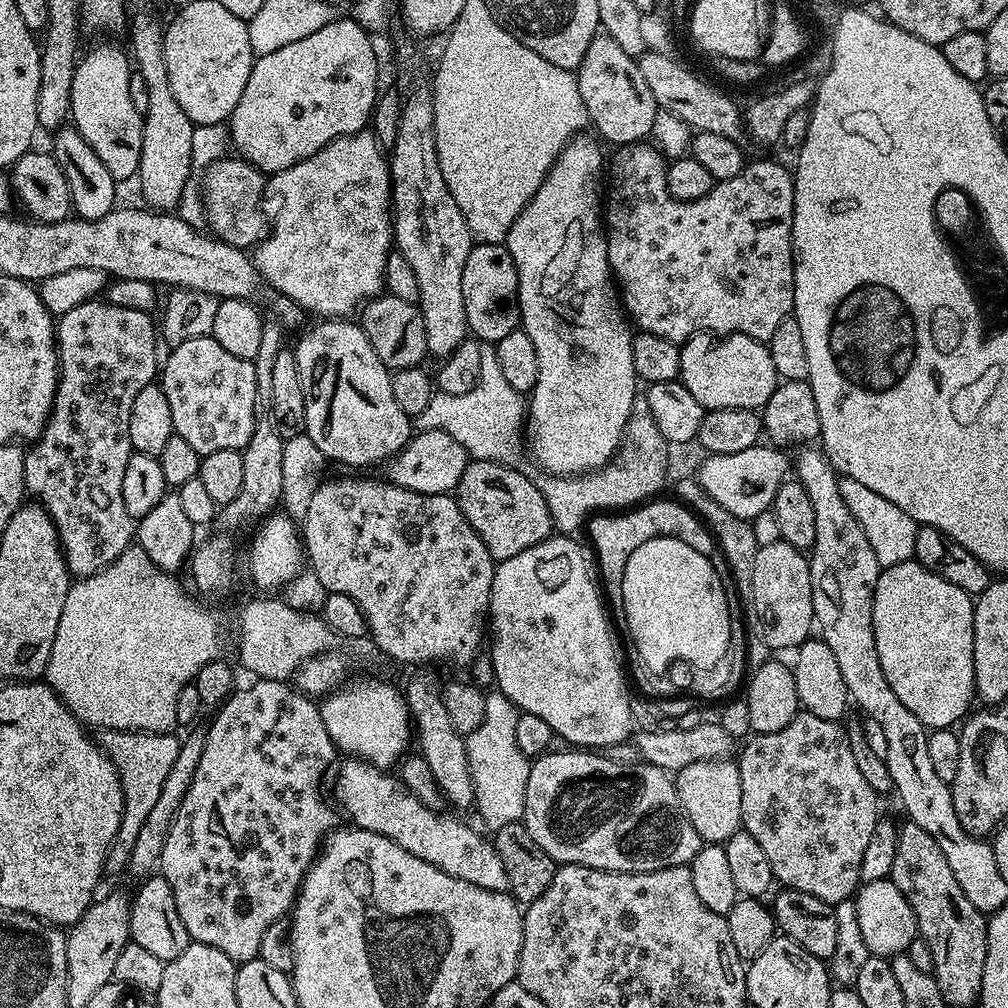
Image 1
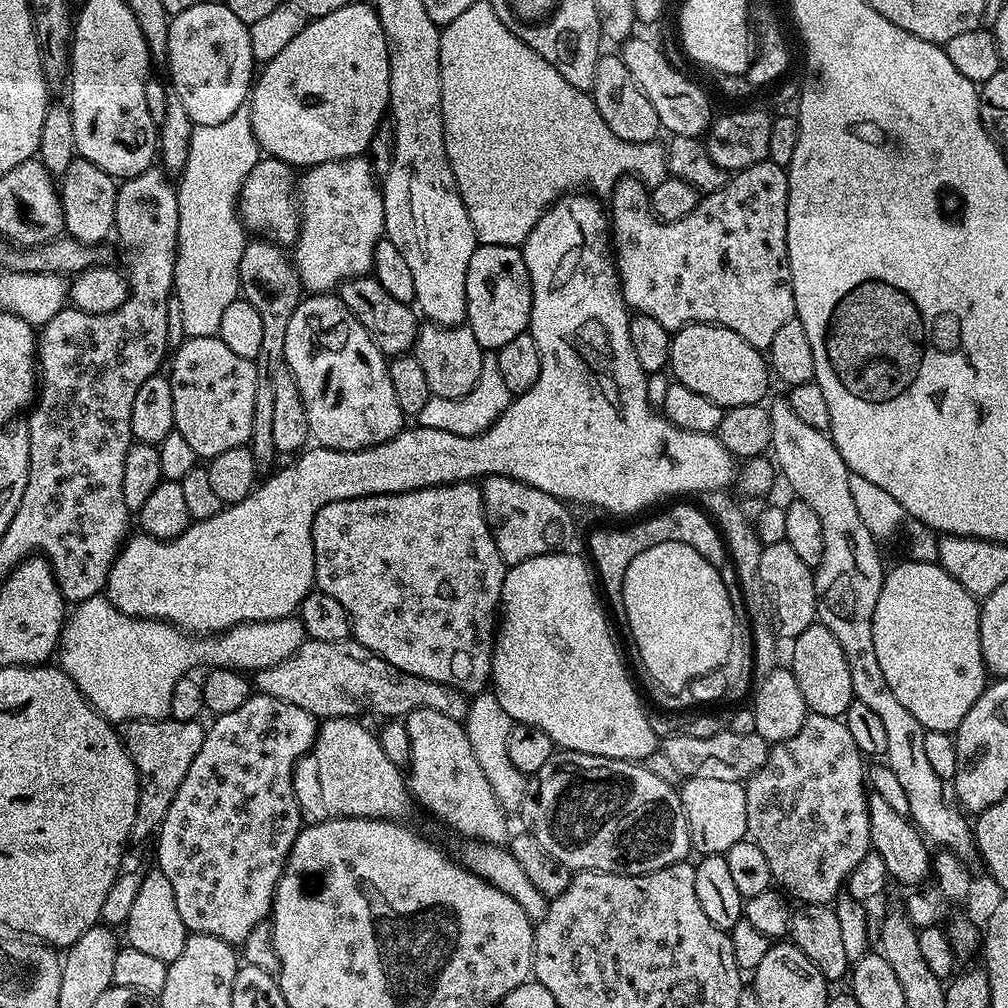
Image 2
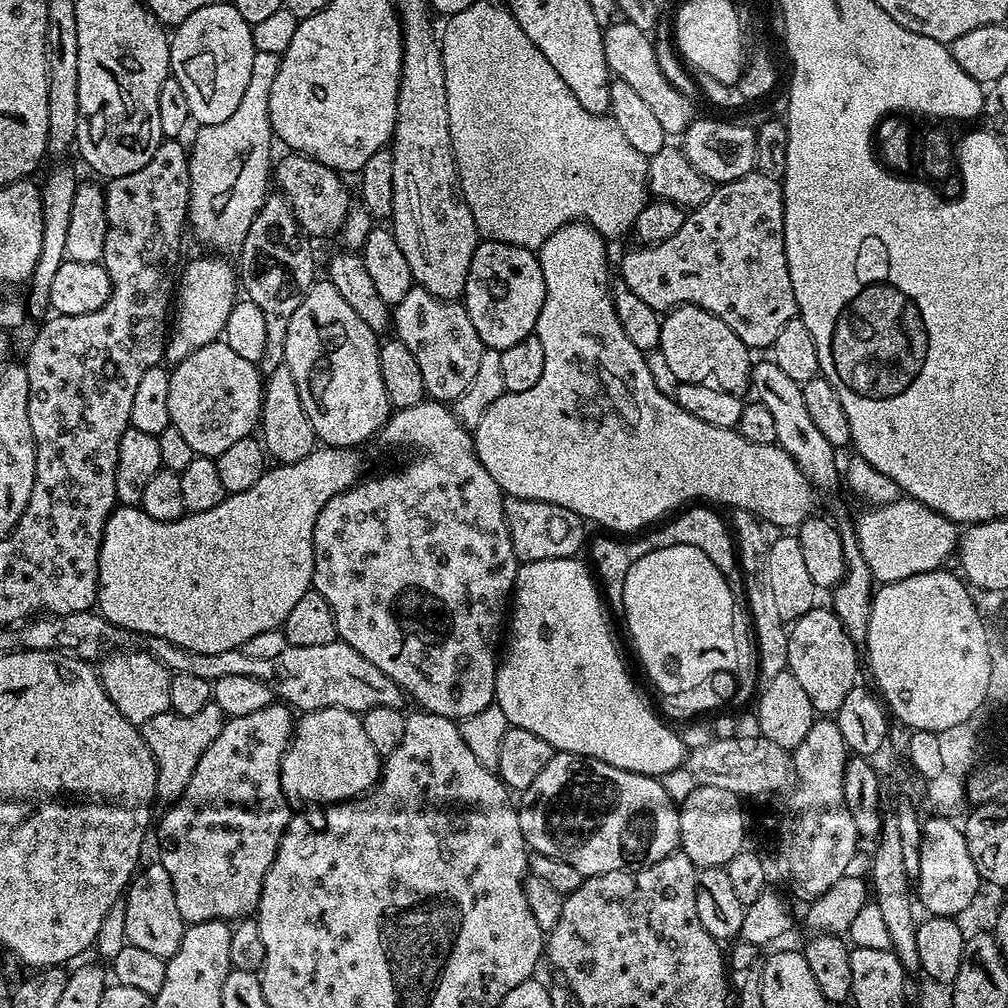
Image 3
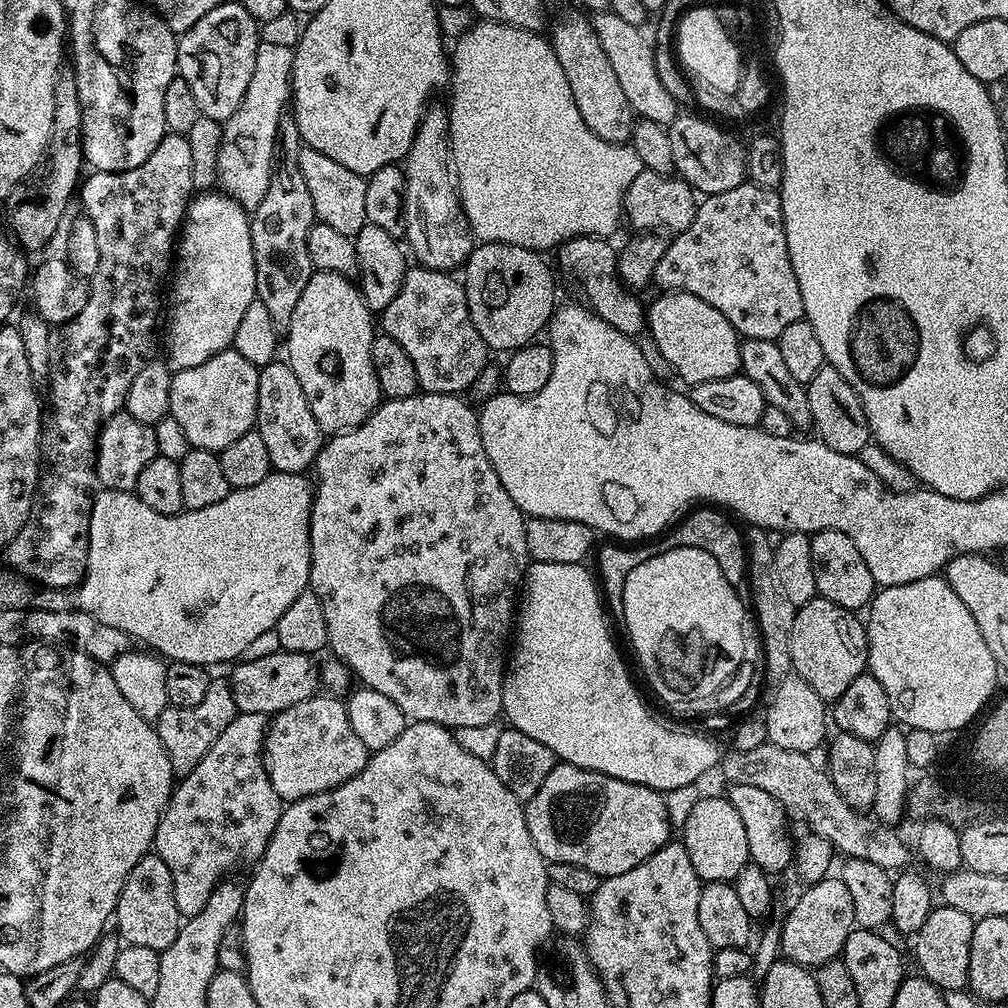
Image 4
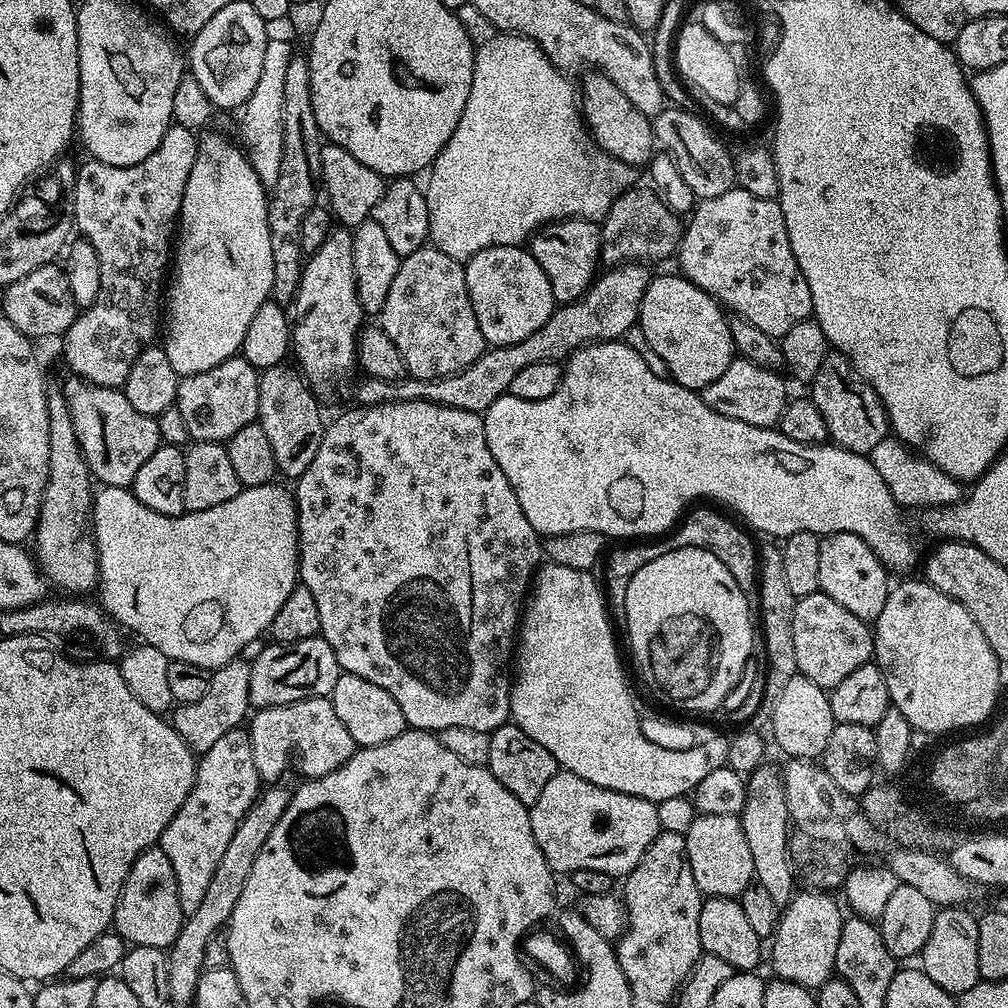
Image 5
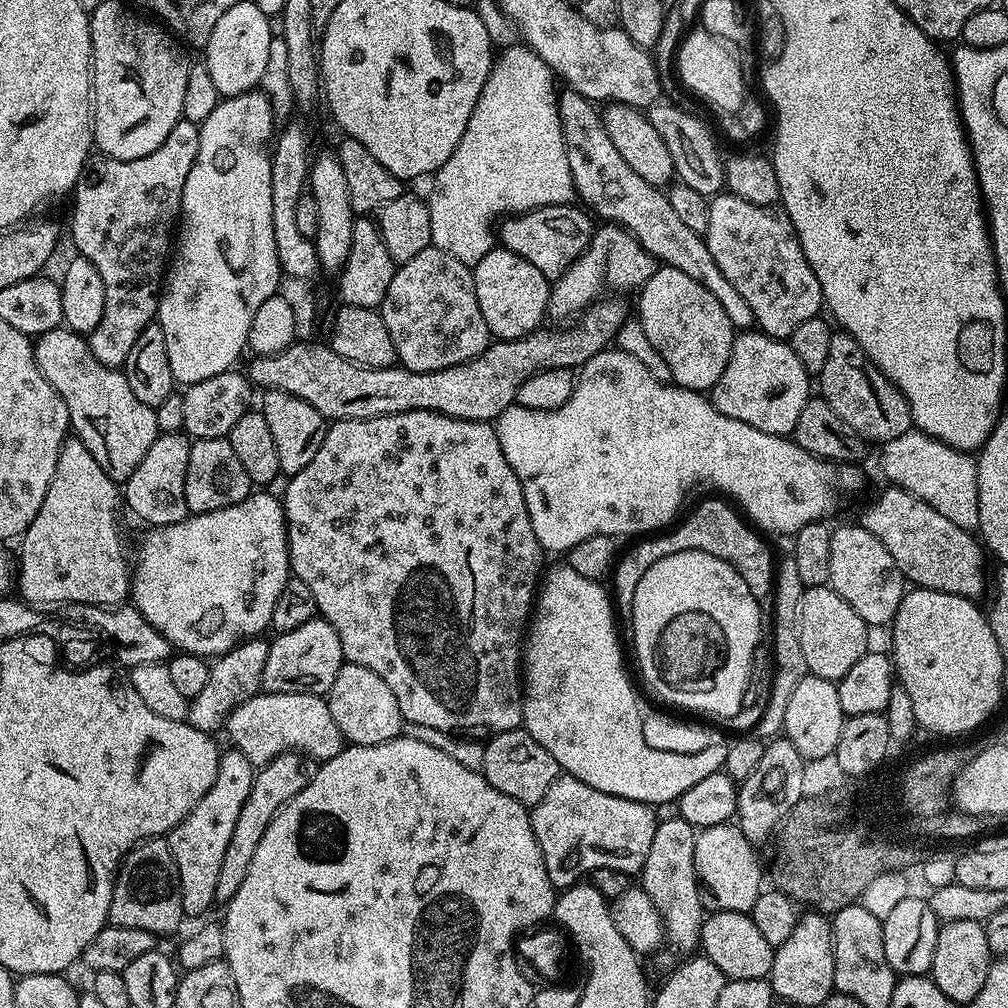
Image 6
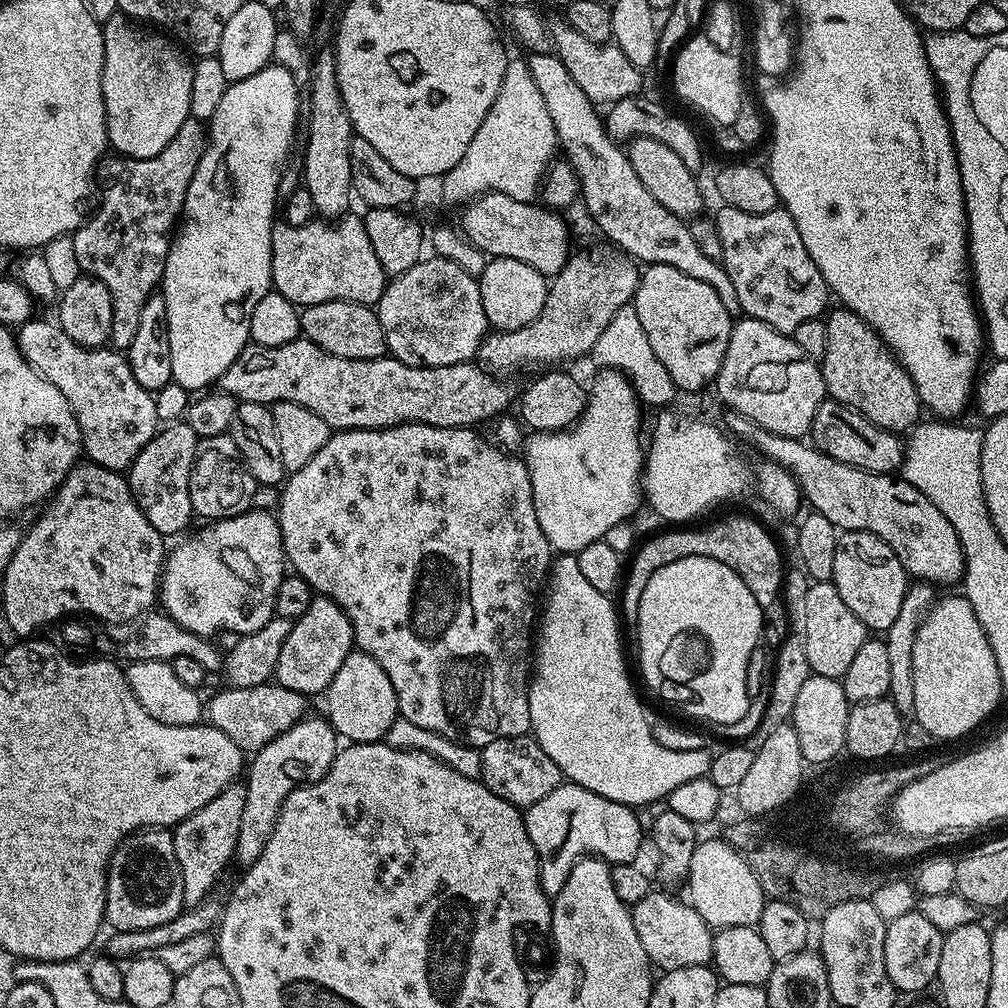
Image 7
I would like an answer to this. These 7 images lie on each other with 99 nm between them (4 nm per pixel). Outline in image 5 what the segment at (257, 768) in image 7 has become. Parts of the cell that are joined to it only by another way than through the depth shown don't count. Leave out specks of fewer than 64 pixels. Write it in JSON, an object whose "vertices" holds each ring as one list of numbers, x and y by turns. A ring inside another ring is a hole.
{"vertices":[[284,786,265,787,242,818,242,822,238,822,238,830,234,830,234,838,230,838,225,852,222,853,222,859,214,869,214,875,210,877,210,886,206,886,206,894,202,897,202,902,198,902,198,910,187,913,178,938,167,949,170,970,169,1001,173,1005,191,1005,196,996,198,978,205,971,206,942,210,942,210,938,214,938,214,934,221,931,234,914,238,894,242,894,242,886,246,878,250,878,250,870,254,867,254,858,258,858,258,850,262,850,266,838,270,838,270,830,274,830,278,818,282,818,286,806,292,801,292,792,280,787]]}

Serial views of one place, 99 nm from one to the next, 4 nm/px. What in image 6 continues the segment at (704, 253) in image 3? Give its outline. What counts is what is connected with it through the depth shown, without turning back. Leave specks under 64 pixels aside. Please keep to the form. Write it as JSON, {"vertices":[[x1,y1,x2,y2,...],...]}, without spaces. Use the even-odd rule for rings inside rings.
{"vertices":[[731,194,713,195,708,205,708,225,702,235,704,244,710,250,710,258,714,258,714,262,718,264,718,270,722,270,722,274,730,280,734,290,738,290,738,294,742,294,742,298,746,298,746,303,750,305,750,310,754,310,755,327,759,331,765,332,767,336,773,336,775,340,787,341,794,334,794,330,798,330,798,326,802,326,802,322,806,322,806,318,814,318,821,315,824,308,822,286,818,286,818,278,814,274,814,270,810,270,810,262,806,262,806,258,802,254,802,246,798,242,796,231,790,222,790,218,779,207,754,206,750,202,742,202,742,198]]}

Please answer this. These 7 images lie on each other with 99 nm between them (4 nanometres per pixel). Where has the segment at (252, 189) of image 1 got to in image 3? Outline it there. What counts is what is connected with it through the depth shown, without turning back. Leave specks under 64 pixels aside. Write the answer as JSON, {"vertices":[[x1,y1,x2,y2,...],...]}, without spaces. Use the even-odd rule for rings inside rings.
{"vertices":[[284,154,274,164,274,184,282,193,296,214,296,220,309,237,330,236,339,233,344,226,352,200,348,197,348,188,344,185,345,177,312,160,308,156,299,154]]}

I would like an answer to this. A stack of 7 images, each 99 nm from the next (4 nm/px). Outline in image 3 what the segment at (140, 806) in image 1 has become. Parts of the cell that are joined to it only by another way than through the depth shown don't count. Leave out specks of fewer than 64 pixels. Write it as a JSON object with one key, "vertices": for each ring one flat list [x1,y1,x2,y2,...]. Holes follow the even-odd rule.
{"vertices":[[207,704,198,710,198,714,183,716,171,710,162,714,154,714,146,723,139,725,144,741,150,746,152,757,156,763,156,798,164,806,170,806,190,786,190,774,194,774,194,766,198,766,198,758,210,750,210,742,218,738,224,728,224,711,216,704]]}

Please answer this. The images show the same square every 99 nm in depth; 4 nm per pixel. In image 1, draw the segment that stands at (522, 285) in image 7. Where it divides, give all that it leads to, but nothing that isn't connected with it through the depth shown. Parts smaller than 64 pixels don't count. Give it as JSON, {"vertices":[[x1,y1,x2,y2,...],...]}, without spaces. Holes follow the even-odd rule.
{"vertices":[[477,243,466,258,466,267,462,270,462,298,466,302,466,318,469,333,481,342,495,342,506,338,506,334,517,331,520,324,520,306,517,303,518,270,510,250,504,244]]}

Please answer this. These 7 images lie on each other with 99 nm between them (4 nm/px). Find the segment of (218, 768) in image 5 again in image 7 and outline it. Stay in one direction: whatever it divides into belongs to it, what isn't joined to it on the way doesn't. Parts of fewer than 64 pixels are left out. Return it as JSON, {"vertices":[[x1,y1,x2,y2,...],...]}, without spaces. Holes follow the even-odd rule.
{"vertices":[[237,782,230,785,218,798,210,798,202,810,190,814,172,832,174,854,182,870,182,898,185,908,201,904,213,891,216,879,224,872,224,867,233,863,238,842,238,826,242,823,242,806,246,806,247,787]]}

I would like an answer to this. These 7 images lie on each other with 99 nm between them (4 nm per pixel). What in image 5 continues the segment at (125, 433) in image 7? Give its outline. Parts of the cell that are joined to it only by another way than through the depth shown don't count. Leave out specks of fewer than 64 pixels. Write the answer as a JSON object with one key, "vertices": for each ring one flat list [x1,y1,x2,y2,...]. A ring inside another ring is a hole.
{"vertices":[[68,378,62,387,72,408,74,430,89,472,101,485,131,489,139,468,161,446,156,417,138,414,130,406,130,398,119,388,98,388,79,378]]}

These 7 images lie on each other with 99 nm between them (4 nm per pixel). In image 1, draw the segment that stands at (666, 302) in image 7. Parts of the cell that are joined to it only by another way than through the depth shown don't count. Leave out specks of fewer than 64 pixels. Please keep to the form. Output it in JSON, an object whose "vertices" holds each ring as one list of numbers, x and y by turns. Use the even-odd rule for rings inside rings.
{"vertices":[[700,332,697,336,691,336,685,340,680,350,680,374,681,384,694,394,699,404,705,410,714,408,750,408,763,409,764,404,774,394,778,383,778,377,774,370,774,358,770,358,770,350,767,343,755,340,749,336,743,336,737,332,724,334,717,338,715,335]]}

